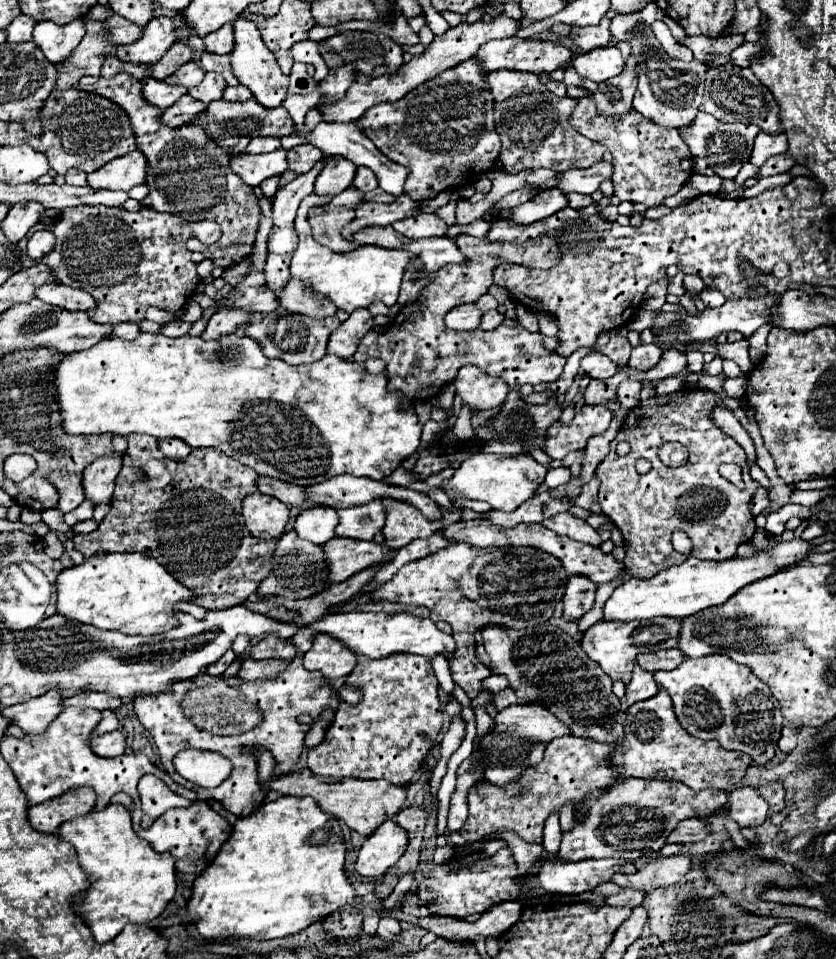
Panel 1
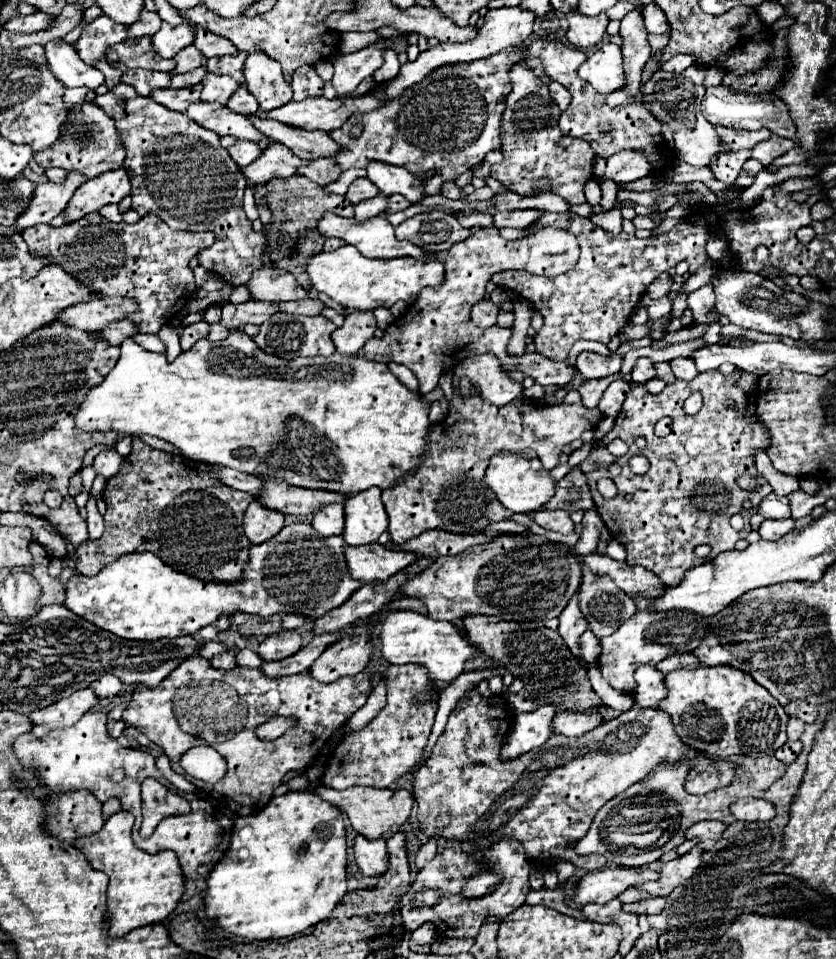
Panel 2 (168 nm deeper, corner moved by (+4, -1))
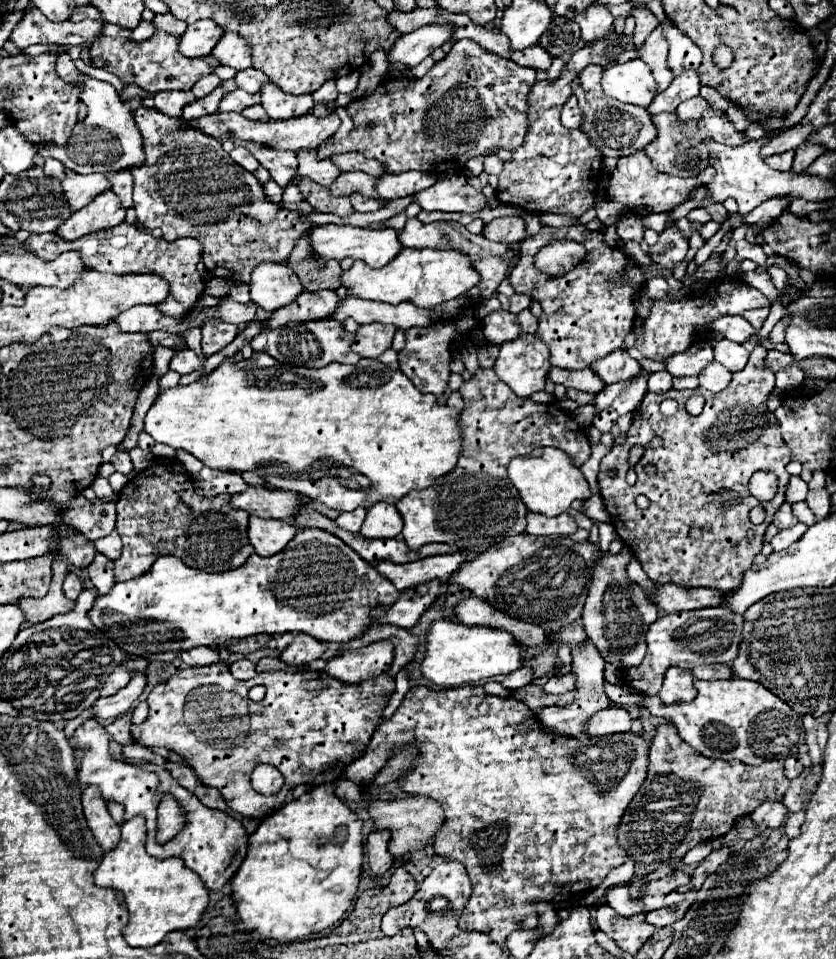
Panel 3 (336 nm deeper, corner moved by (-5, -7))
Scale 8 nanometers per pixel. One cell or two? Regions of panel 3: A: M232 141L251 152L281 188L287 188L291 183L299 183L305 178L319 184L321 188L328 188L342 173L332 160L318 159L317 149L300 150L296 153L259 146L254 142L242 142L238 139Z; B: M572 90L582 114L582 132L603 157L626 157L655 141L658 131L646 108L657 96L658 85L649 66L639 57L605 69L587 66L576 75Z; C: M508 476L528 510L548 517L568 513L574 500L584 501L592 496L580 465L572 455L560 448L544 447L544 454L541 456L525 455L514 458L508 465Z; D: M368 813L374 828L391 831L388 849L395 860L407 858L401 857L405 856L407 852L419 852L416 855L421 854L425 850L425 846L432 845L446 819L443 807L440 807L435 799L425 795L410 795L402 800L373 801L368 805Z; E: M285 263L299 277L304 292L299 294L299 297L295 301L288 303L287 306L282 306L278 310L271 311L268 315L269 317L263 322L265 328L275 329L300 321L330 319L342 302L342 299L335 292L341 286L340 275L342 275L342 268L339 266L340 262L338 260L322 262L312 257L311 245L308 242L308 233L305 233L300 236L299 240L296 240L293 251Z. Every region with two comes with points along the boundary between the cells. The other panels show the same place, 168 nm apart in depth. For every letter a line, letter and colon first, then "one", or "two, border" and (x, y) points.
A: two, border (296, 153), (297, 173), (294, 182)
B: two, border (604, 69), (601, 77), (601, 87), (605, 94), (618, 101), (645, 108)
C: one
D: one
E: two, border (304, 290), (315, 291), (321, 288), (329, 288), (334, 291)

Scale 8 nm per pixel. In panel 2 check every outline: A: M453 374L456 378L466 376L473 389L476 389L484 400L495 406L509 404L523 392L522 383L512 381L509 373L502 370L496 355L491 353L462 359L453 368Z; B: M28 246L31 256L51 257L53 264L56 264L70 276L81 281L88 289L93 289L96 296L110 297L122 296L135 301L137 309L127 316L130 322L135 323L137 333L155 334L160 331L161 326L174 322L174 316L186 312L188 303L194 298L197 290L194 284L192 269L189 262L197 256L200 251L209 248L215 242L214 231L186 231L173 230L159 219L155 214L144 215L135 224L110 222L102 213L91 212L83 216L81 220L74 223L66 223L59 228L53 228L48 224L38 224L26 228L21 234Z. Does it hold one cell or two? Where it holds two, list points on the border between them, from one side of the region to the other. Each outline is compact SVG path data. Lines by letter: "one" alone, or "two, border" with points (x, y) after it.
A: one
B: one

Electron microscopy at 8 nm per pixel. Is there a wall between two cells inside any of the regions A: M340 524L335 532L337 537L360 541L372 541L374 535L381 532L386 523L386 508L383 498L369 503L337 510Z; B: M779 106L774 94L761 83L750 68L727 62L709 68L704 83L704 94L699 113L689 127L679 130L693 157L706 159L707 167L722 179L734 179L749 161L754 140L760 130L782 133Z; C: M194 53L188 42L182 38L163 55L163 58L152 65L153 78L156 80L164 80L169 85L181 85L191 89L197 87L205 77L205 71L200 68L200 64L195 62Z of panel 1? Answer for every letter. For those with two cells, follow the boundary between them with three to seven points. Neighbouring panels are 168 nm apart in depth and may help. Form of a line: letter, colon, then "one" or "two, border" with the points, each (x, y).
A: one
B: two, border (699, 112), (705, 111), (727, 122), (754, 123), (760, 129)
C: two, border (192, 60), (185, 62), (163, 79)

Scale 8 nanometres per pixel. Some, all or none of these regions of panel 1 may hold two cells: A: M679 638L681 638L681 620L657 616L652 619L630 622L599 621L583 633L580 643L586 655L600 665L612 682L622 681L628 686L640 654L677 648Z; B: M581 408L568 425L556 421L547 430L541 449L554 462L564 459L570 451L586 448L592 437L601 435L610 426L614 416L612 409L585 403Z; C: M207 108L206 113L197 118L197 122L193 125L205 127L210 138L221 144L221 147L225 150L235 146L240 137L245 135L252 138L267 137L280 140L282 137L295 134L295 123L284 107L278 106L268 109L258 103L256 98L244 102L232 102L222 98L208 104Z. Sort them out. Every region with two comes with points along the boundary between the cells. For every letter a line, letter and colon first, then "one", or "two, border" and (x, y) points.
A: one
B: one
C: one

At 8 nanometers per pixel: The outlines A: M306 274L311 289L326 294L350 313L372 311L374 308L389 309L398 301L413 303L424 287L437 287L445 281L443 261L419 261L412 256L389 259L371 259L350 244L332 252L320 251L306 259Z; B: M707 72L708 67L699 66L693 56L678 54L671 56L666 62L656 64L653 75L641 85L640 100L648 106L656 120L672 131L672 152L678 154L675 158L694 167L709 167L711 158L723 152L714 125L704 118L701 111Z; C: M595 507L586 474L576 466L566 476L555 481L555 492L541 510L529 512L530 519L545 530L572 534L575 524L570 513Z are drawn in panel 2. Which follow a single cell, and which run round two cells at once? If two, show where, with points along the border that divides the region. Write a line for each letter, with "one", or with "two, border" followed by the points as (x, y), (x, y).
A: one
B: two, border (694, 63), (688, 65), (677, 74), (665, 70), (660, 64)
C: two, border (542, 509), (564, 509), (569, 513)

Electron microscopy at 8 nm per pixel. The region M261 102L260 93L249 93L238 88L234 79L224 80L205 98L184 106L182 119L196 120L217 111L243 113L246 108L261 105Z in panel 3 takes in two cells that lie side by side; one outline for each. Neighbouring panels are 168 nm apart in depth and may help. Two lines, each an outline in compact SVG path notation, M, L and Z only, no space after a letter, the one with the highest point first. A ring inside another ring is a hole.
M234 79L221 81L221 85L215 88L215 90L212 90L211 94L208 94L205 98L197 99L192 104L184 106L182 119L196 120L205 115L215 114L219 109L221 99L236 89L238 89L238 87Z
M238 88L221 99L218 112L243 113L246 108L261 105L261 102L260 93L249 93Z

